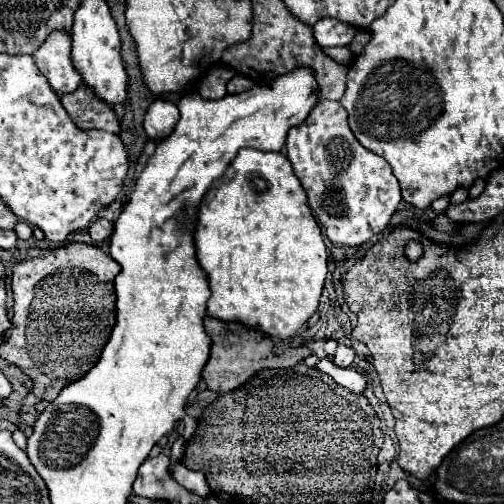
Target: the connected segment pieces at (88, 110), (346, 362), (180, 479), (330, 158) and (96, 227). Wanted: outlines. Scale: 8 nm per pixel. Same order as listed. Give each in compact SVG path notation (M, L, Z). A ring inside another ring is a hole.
M79 86L71 94L61 96L61 104L67 110L67 114L73 118L77 128L81 130L107 130L117 134L119 132L119 120L115 112L101 102L87 86Z
M339 344L337 346L337 352L335 352L335 364L337 366L343 366L343 368L349 368L351 364L353 364L353 360L355 360L355 350L351 348L351 346L347 346L347 344Z
M177 462L171 470L171 478L181 484L187 492L191 494L197 494L197 496L209 496L211 490L207 486L207 480L205 480L205 474L203 472L195 472L195 470L189 470L183 462Z
M319 100L301 126L289 130L287 158L309 198L309 206L335 244L355 248L383 232L401 202L391 166L359 144L347 124L347 110L333 100Z
M99 218L95 222L91 222L89 226L89 236L95 240L95 242L103 242L111 236L111 230L113 230L113 224L105 218Z

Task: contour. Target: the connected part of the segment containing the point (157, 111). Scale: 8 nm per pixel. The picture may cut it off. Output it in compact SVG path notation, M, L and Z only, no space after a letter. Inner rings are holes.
M155 100L149 106L143 124L149 138L161 140L173 132L177 122L179 122L179 108L169 100Z

